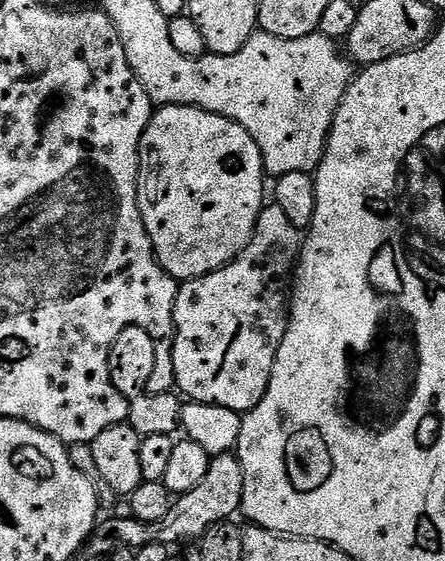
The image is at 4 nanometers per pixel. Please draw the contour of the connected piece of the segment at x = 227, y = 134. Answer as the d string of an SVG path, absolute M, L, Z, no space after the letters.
M160 107L146 125L146 133L142 133L140 138L140 176L136 182L136 204L142 221L146 225L146 233L152 242L156 259L165 273L177 281L187 281L209 275L222 269L227 263L233 263L251 243L260 211L266 206L264 179L266 180L266 172L262 153L258 145L254 145L254 137L250 137L250 133L242 129L242 125L238 125L224 115L215 115L197 107Z

